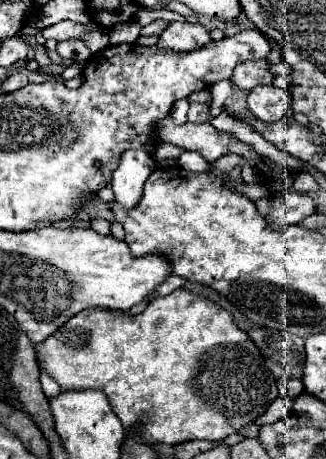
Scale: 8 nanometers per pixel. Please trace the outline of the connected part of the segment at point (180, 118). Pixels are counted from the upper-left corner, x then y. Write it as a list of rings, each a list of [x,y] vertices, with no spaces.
[[[187,98],[178,100],[171,111],[174,122],[177,125],[183,125],[187,122],[187,112],[189,109],[190,102]]]

